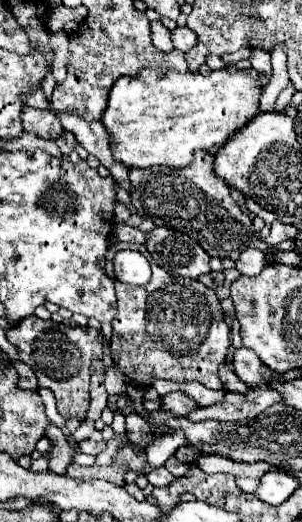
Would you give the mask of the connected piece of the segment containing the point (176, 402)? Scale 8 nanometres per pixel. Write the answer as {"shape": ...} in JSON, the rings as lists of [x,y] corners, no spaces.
{"shape":[[[180,393],[164,395],[162,405],[168,407],[168,411],[172,411],[174,415],[188,415],[190,411],[196,409],[196,403],[192,403],[192,399],[188,399],[186,395],[180,395]]]}

